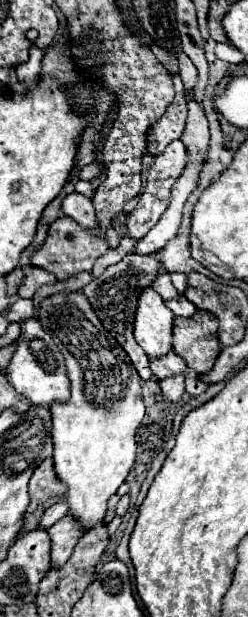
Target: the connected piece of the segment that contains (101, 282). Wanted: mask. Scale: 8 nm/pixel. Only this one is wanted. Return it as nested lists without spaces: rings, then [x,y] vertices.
[[[130,254],[124,256],[118,264],[108,266],[104,270],[102,276],[96,276],[90,284],[86,284],[82,288],[84,296],[88,298],[88,302],[92,304],[96,316],[100,318],[102,326],[120,342],[120,346],[126,350],[126,354],[130,356],[134,368],[138,370],[142,380],[150,380],[152,372],[150,372],[150,362],[146,358],[146,354],[142,352],[142,348],[136,344],[132,330],[134,330],[134,314],[136,314],[136,304],[138,304],[138,296],[142,292],[142,288],[152,286],[152,282],[156,280],[160,270],[160,262],[154,256],[140,256],[140,254]]]

